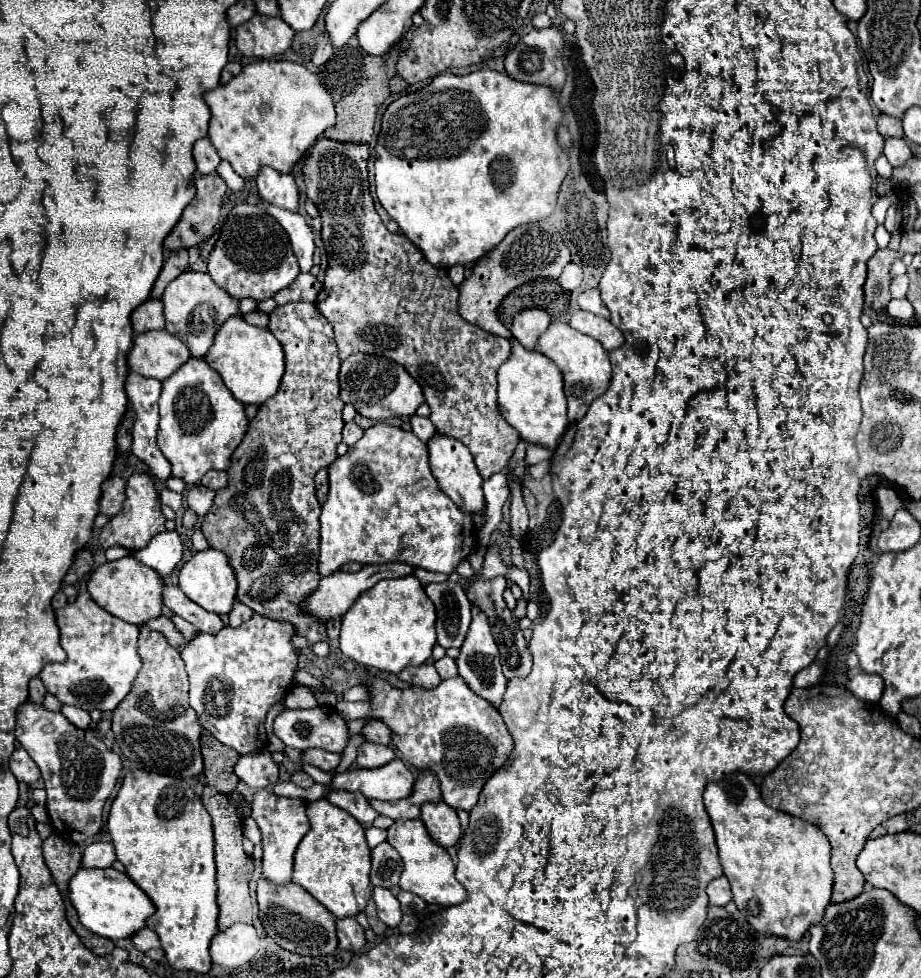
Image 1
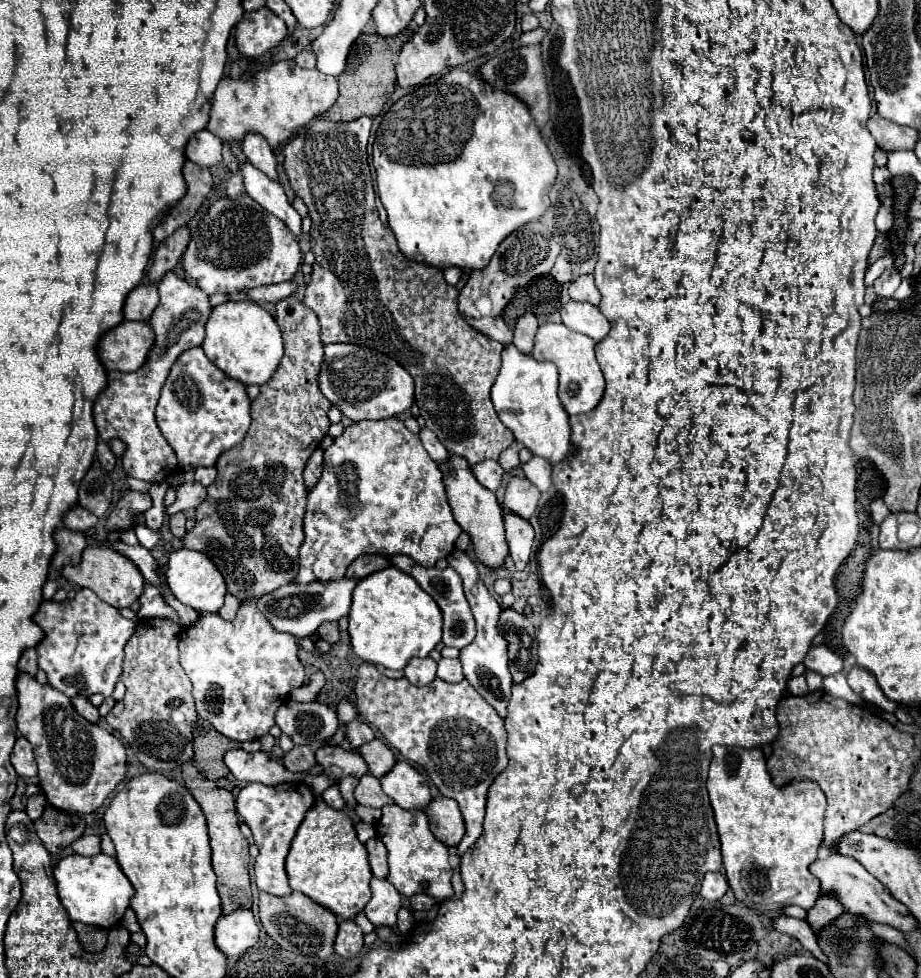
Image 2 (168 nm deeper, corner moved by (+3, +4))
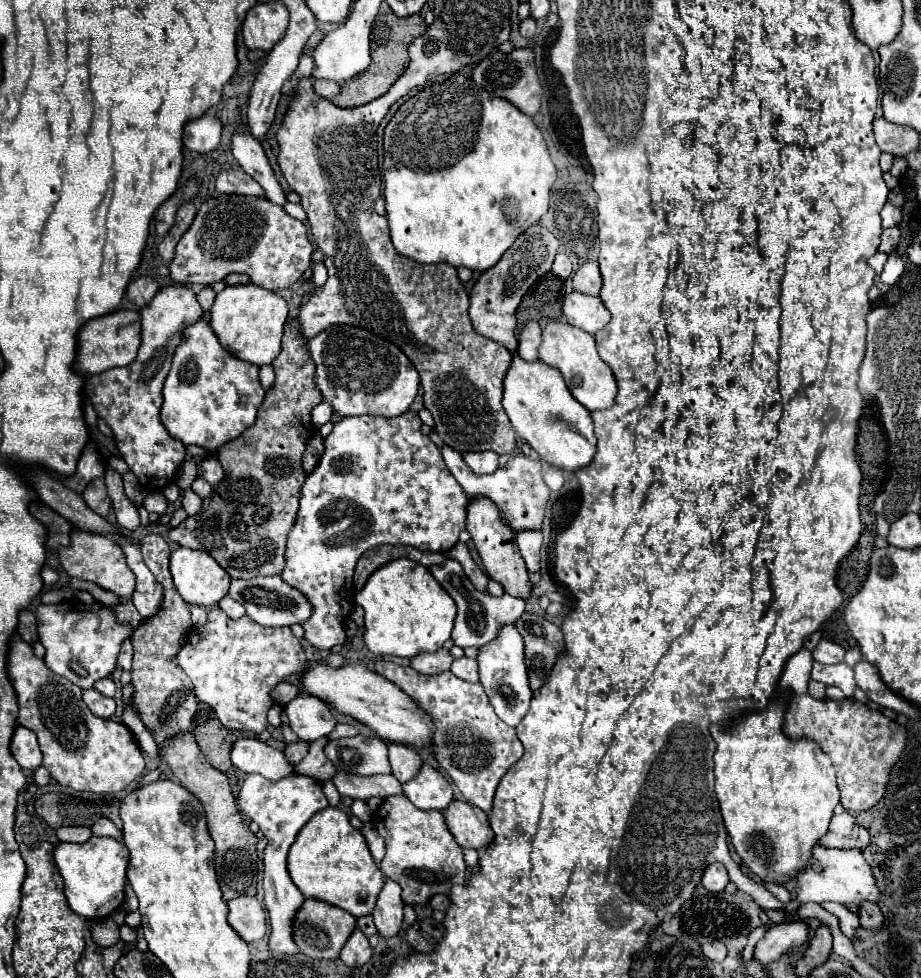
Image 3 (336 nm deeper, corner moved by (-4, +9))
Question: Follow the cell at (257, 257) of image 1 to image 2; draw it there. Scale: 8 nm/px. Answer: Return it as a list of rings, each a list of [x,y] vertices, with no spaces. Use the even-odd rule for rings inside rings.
[[[247,195],[237,197],[237,199],[221,197],[209,207],[205,219],[195,227],[191,241],[187,245],[187,251],[183,253],[181,263],[183,263],[185,273],[189,277],[193,277],[195,283],[207,295],[243,293],[247,289],[281,283],[281,281],[291,281],[299,269],[301,251],[299,251],[299,243],[295,241],[293,233],[289,233],[285,223],[281,219],[277,219],[275,215],[267,213],[265,209],[261,209],[261,205],[257,205],[251,197],[247,197]]]

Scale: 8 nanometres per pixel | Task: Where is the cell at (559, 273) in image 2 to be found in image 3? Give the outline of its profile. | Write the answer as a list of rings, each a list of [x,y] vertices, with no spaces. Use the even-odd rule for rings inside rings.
[[[562,252],[556,254],[554,264],[552,264],[552,272],[562,280],[566,280],[572,274],[572,262],[568,260],[566,254],[562,254]]]

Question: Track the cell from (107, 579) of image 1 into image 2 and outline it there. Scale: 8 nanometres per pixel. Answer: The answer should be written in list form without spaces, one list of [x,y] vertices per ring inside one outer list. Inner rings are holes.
[[[89,545],[83,551],[81,563],[75,567],[73,565],[63,567],[63,575],[71,583],[77,583],[79,587],[91,589],[97,597],[101,597],[101,601],[105,601],[107,605],[117,607],[117,609],[135,605],[145,589],[145,579],[143,579],[141,571],[137,571],[133,561],[129,561],[123,553],[117,553],[115,549],[107,549],[105,545]]]

